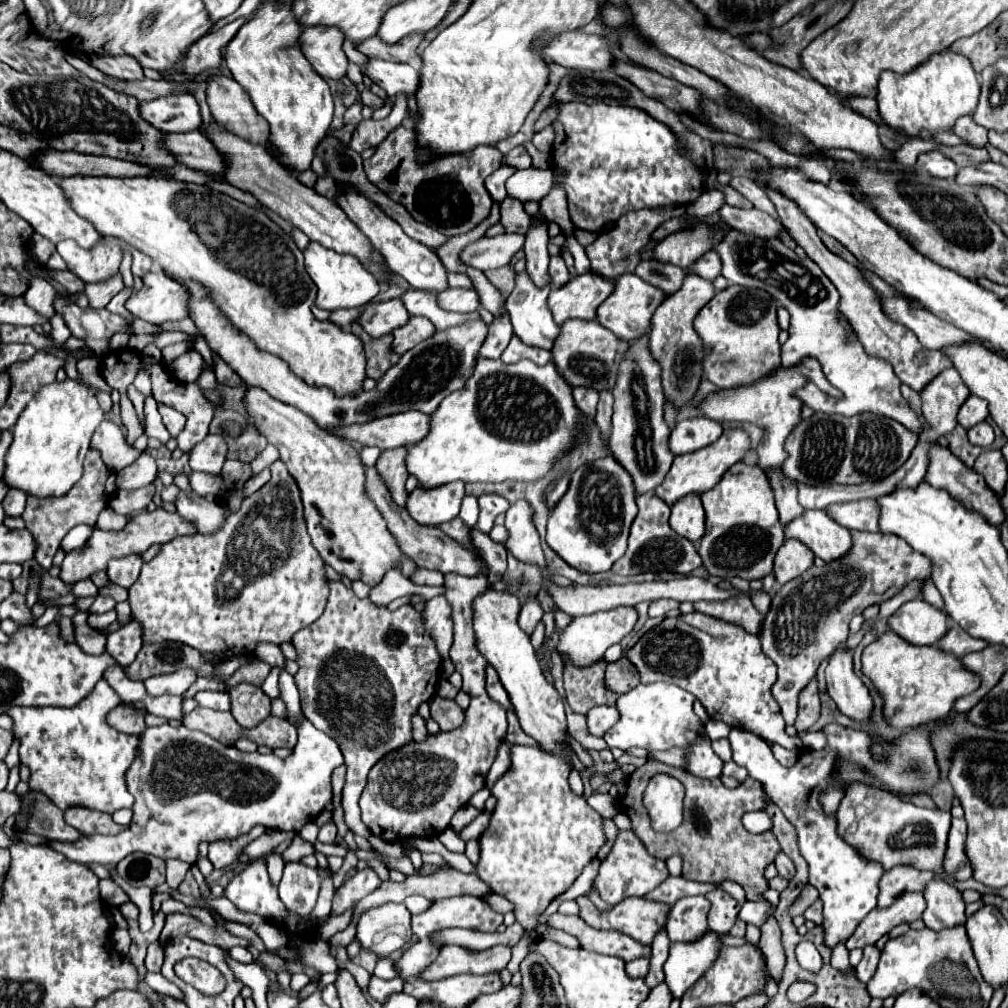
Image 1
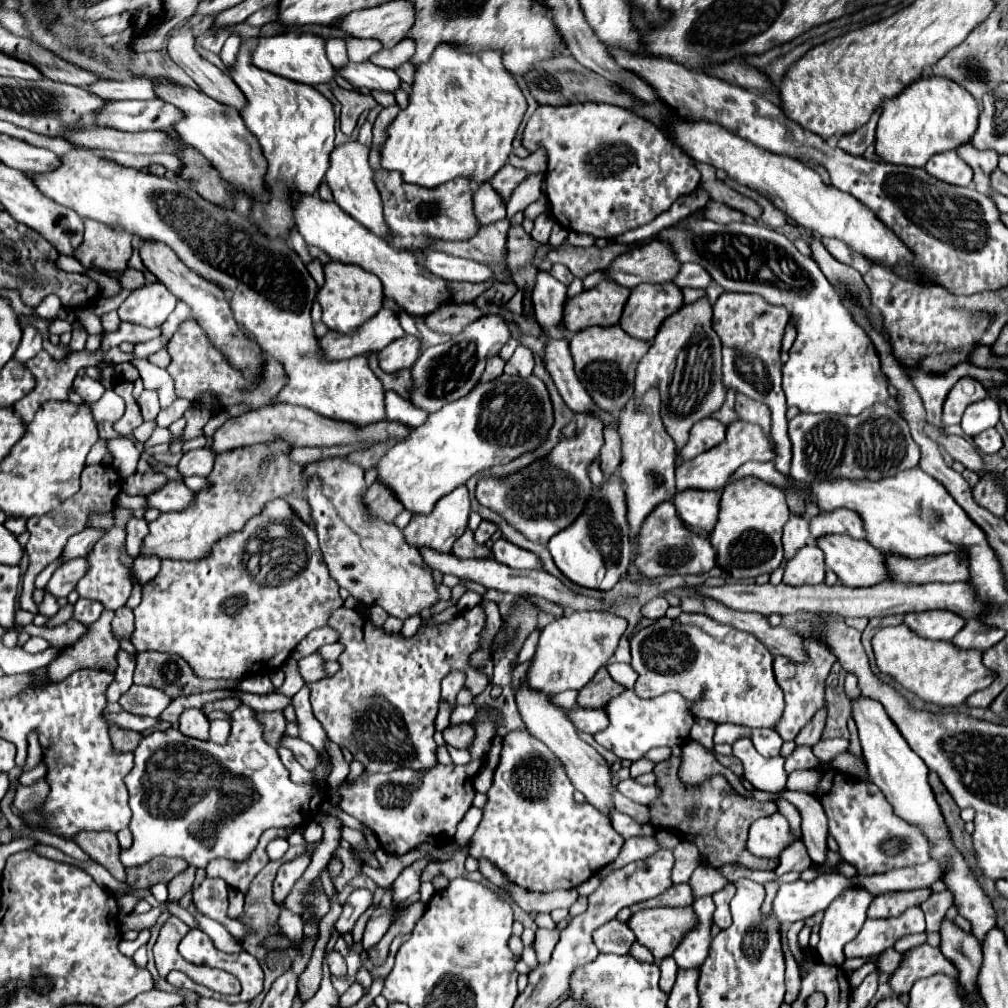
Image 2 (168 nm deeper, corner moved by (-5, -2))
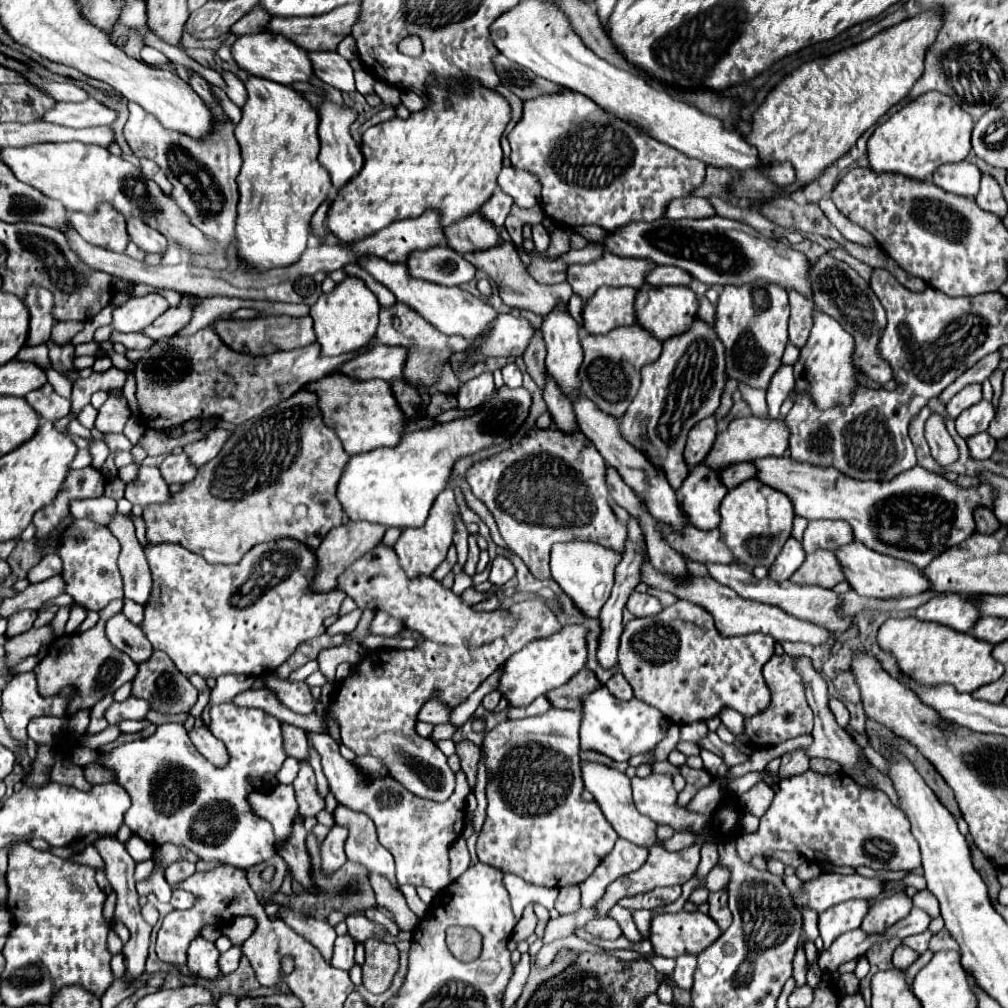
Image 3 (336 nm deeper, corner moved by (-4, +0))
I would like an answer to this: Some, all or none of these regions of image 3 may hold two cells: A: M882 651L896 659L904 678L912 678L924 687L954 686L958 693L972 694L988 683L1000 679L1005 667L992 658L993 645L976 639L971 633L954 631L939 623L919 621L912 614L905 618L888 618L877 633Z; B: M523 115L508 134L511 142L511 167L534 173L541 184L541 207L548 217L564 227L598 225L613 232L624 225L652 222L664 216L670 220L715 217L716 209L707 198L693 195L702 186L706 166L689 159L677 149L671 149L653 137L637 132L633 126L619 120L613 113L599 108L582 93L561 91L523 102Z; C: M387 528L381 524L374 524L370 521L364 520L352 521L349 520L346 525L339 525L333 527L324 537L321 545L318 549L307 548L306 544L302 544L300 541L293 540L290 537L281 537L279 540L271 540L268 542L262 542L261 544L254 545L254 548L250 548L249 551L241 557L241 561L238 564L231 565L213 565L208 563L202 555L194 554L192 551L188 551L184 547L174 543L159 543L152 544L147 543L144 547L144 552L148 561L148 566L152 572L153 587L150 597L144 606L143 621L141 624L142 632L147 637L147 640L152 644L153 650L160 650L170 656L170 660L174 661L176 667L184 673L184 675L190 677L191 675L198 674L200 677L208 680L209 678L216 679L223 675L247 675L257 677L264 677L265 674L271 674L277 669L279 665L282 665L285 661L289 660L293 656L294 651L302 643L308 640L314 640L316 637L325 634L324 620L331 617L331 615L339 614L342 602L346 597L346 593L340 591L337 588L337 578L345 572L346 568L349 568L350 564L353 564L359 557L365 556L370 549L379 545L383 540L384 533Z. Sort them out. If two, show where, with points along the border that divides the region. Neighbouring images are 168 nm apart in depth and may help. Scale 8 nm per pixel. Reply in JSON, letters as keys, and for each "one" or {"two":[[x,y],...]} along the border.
{"A":"one","B":{"two":[[692,194],[674,198],[666,206],[665,215]]},"C":{"two":[[316,550],[315,571],[311,576],[310,587],[315,591],[331,591],[336,588]]}}

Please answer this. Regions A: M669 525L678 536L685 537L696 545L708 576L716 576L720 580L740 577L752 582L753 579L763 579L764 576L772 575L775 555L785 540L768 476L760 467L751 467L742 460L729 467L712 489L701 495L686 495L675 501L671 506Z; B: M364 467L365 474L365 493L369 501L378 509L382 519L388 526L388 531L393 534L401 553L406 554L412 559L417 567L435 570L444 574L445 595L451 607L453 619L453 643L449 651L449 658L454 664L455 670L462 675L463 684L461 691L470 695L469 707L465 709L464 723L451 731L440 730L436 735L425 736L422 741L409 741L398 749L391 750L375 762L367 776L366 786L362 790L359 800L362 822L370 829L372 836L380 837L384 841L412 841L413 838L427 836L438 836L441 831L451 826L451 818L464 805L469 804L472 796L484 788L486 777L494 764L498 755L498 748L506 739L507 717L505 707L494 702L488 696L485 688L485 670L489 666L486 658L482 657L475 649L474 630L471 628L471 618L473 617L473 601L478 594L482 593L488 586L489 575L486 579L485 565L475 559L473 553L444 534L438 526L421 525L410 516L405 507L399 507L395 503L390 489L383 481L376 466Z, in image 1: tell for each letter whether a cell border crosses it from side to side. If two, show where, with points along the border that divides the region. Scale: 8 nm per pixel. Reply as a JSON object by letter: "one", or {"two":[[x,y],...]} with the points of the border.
{"A":{"two":[[701,495],[700,499],[705,515],[704,532],[697,545]]},"B":{"two":[[483,571],[473,575],[464,575],[453,571],[444,574]]}}

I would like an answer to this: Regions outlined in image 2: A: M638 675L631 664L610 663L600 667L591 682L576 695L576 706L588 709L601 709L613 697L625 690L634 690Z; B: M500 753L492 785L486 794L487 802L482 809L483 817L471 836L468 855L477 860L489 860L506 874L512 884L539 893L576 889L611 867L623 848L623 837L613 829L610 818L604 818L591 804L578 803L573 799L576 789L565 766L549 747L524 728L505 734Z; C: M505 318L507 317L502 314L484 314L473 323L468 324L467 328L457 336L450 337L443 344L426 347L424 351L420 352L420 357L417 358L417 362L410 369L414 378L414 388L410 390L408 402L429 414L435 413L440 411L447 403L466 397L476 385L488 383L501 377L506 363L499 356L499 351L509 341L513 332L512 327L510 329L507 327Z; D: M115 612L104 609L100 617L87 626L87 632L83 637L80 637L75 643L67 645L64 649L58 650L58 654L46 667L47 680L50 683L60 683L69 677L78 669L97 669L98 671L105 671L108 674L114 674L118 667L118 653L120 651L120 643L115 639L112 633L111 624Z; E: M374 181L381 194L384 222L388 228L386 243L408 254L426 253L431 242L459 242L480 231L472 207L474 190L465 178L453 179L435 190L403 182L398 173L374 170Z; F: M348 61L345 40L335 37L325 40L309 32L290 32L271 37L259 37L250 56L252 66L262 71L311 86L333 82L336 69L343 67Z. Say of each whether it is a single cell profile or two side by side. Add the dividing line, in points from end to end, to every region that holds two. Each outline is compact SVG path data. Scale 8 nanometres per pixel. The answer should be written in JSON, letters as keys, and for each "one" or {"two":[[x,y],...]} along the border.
{"A":{"two":[[606,666],[608,674],[625,689]]},"B":"one","C":{"two":[[498,356],[494,355],[485,363],[480,375],[480,382]]},"D":"one","E":"one","F":{"two":[[326,40],[324,52],[326,58],[335,69]]}}

